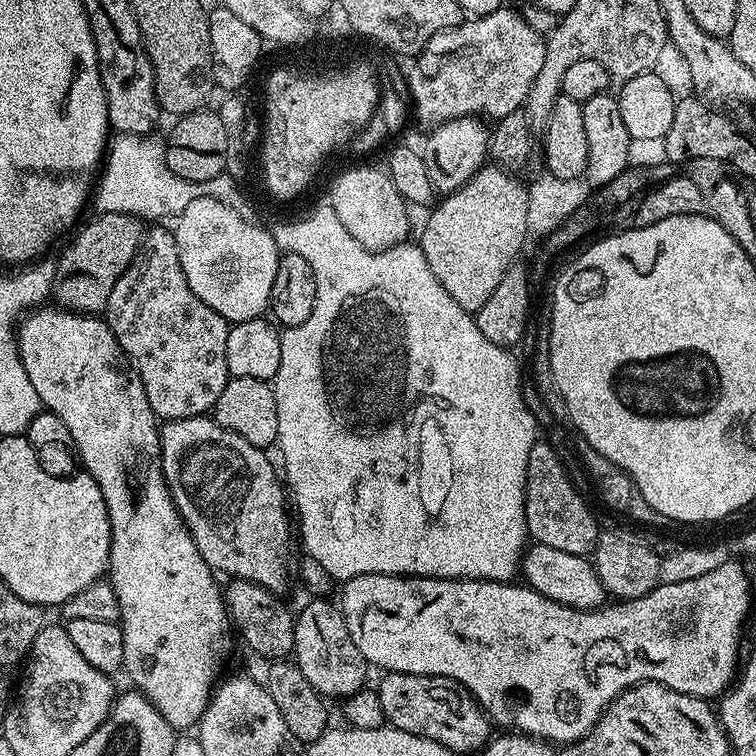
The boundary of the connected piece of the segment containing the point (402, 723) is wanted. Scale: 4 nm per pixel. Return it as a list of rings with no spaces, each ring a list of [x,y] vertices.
[[[390,672],[381,677],[380,688],[375,689],[375,694],[384,719],[391,727],[430,738],[457,754],[476,754],[488,744],[488,716],[472,693],[458,682],[441,676],[415,676],[405,672]]]

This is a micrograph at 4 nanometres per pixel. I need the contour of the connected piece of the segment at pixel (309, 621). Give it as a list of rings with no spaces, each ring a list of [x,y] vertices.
[[[312,598],[307,602],[309,604],[298,612],[294,620],[294,663],[302,670],[306,682],[310,682],[310,686],[314,686],[314,690],[321,696],[352,696],[365,687],[366,661],[350,638],[344,609],[339,603],[331,604],[333,601],[328,598]]]

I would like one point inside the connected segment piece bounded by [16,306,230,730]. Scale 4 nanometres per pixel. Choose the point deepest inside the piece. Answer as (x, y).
(175, 623)

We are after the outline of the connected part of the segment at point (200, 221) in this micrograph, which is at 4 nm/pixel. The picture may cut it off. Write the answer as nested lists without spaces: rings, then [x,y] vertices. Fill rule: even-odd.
[[[208,197],[194,198],[174,220],[178,262],[182,262],[182,274],[186,274],[190,290],[232,324],[261,319],[269,311],[274,274],[278,274],[282,255],[271,231],[252,223],[239,217],[232,206]]]

